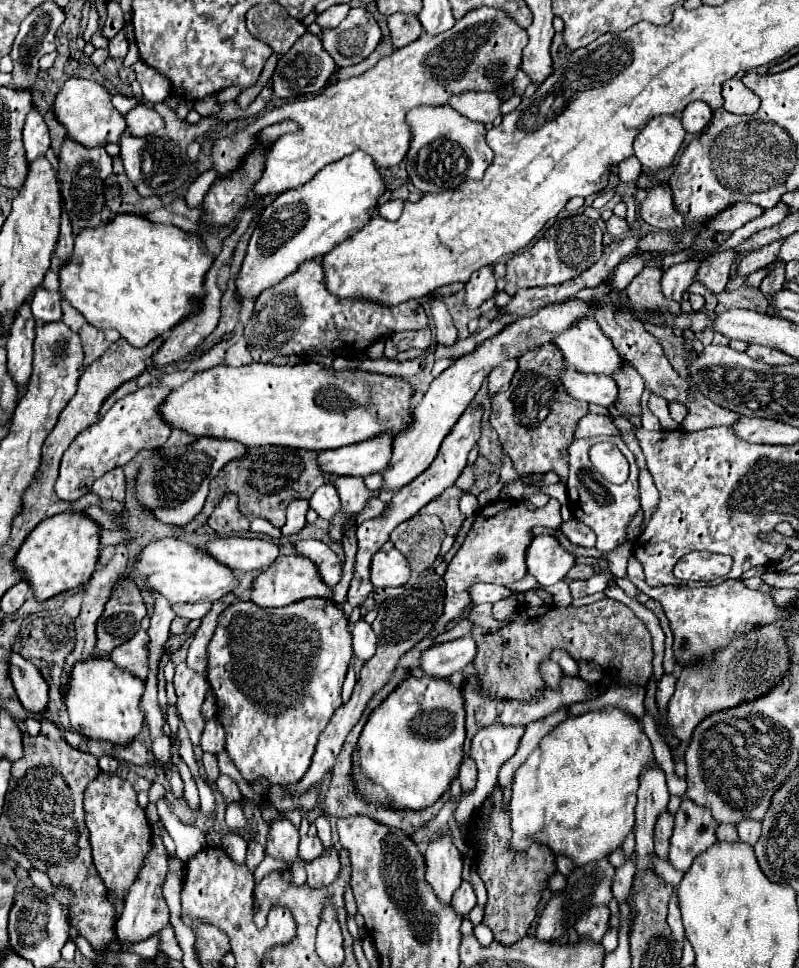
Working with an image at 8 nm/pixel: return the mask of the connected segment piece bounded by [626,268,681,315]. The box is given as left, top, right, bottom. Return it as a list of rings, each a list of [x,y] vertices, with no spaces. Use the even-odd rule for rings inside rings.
[[[658,268],[640,270],[640,274],[636,274],[634,280],[626,286],[628,302],[635,310],[641,312],[654,310],[662,312],[663,308],[667,308],[675,315],[680,314],[680,304],[660,294],[660,278],[662,278],[662,270]]]

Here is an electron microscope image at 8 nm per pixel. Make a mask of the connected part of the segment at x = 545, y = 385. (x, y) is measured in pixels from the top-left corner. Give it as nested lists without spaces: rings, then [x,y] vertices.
[[[540,346],[540,350],[528,350],[524,358],[518,360],[518,370],[512,378],[512,384],[508,390],[502,390],[500,394],[492,396],[492,414],[490,424],[498,432],[500,442],[504,444],[504,452],[510,456],[514,468],[518,474],[545,474],[554,471],[560,478],[560,482],[566,484],[569,473],[568,444],[574,442],[574,430],[582,416],[588,414],[588,404],[574,400],[568,396],[560,382],[560,370],[564,368],[564,358],[560,358],[560,350],[552,346]]]

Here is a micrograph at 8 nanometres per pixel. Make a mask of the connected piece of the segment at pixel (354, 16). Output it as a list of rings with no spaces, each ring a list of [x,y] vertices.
[[[350,8],[348,16],[336,28],[324,28],[320,34],[324,50],[334,58],[336,66],[360,64],[380,42],[380,26],[364,8]]]

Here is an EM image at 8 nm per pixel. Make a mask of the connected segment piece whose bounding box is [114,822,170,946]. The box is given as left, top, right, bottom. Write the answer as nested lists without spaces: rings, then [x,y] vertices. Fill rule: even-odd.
[[[156,822],[152,824],[152,830],[154,830],[154,836],[152,836],[152,850],[148,852],[146,856],[146,862],[144,862],[144,868],[140,870],[140,876],[138,880],[132,884],[126,900],[124,900],[124,912],[120,914],[120,920],[116,920],[116,940],[120,944],[136,944],[136,942],[142,942],[142,940],[148,940],[150,936],[158,934],[166,924],[168,924],[168,918],[170,918],[170,912],[168,912],[168,906],[166,906],[166,900],[162,896],[162,884],[164,884],[164,876],[168,872],[168,852],[162,844],[162,840],[158,838],[158,828],[162,826],[162,822]]]

